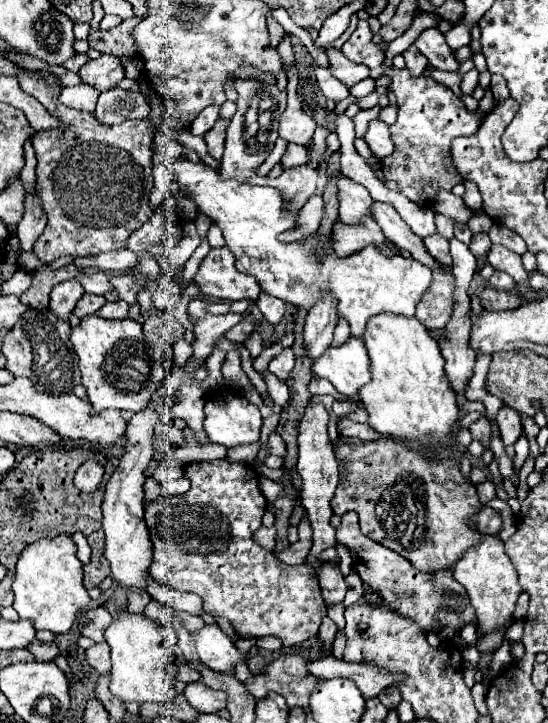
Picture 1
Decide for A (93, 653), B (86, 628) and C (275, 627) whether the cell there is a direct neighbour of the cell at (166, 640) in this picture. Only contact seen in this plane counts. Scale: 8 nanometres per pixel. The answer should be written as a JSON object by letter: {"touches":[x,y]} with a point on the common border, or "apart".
{"A":{"touches":[110,655]},"B":{"touches":[107,627]},"C":"apart"}

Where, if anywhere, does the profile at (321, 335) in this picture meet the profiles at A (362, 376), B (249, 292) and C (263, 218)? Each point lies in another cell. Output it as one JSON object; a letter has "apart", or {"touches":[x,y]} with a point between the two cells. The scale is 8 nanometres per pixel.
{"A":{"touches":[321,354]},"B":"apart","C":{"touches":[335,304]}}

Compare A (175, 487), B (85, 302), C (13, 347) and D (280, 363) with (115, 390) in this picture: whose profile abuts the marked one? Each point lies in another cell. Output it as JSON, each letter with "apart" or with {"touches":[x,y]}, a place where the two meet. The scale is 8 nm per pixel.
{"A":"apart","B":{"touches":[87,315]},"C":{"touches":[76,355]},"D":"apart"}

